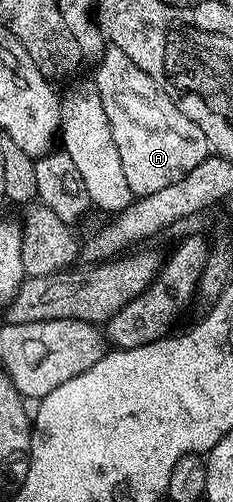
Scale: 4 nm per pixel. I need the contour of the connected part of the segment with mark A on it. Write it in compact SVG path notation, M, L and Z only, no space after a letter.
M109 45L99 58L94 81L101 93L110 132L118 146L126 181L133 195L162 192L162 188L178 184L182 176L210 157L210 147L206 136L202 136L202 128L190 121L171 96L154 84L154 80L150 80L150 76L146 76L146 72L126 56L126 52Z

